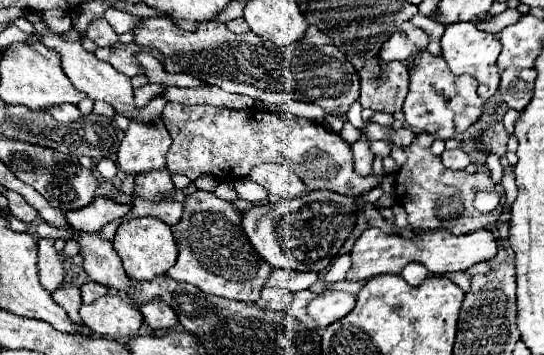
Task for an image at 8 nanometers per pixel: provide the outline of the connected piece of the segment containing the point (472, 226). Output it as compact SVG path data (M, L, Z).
M419 134L407 148L407 164L395 176L395 200L403 204L409 220L409 228L415 232L447 230L451 234L467 234L479 228L491 228L499 220L499 212L481 214L473 208L473 198L481 190L495 190L505 194L501 184L491 180L489 172L453 172L443 166L441 158L431 152L433 136Z

